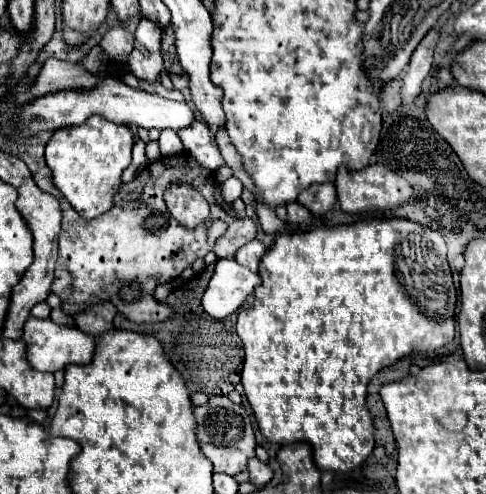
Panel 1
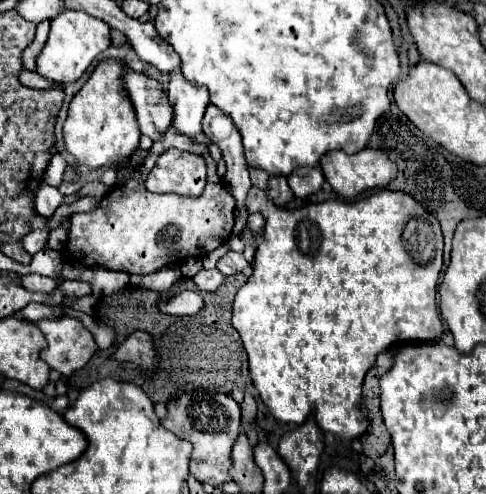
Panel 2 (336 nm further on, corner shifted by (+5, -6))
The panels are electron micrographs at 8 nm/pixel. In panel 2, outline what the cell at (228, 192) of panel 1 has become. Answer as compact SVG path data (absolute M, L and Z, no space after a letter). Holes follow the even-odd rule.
M250 187L244 205L249 213L259 212L266 219L264 237L258 243L256 259L252 265L254 273L248 277L244 287L238 291L234 305L232 305L232 325L240 333L244 349L248 353L252 383L258 389L264 405L270 409L270 413L278 421L302 425L308 419L308 415L318 415L316 423L320 425L322 431L334 433L342 441L358 439L368 429L368 421L360 413L362 381L364 381L366 371L376 363L376 355L380 351L386 351L394 343L410 343L410 341L434 343L442 337L444 327L442 327L442 321L438 315L438 307L436 307L436 285L438 285L438 277L442 271L442 231L440 231L440 225L434 215L430 215L424 207L420 207L410 195L400 193L400 191L378 191L378 193L372 193L364 199L358 199L354 203L324 201L324 203L316 203L316 205L308 205L308 207L290 211L290 209L276 209L272 205L272 201L266 199L266 193L262 189Z

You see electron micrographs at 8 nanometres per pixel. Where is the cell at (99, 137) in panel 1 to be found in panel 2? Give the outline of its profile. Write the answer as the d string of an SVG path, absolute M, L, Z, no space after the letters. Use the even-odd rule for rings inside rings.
M116 59L100 61L84 87L74 95L62 135L66 151L76 159L76 165L86 165L88 169L120 163L138 149L140 131L132 103L122 89L122 65Z

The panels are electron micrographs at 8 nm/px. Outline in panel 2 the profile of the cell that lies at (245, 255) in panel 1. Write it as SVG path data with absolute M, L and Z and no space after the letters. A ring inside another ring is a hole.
M226 253L220 261L218 261L218 265L216 265L216 269L220 271L220 273L224 273L224 275L236 275L236 273L242 273L242 271L246 271L250 267L250 263L244 259L244 255L238 255L238 253Z

